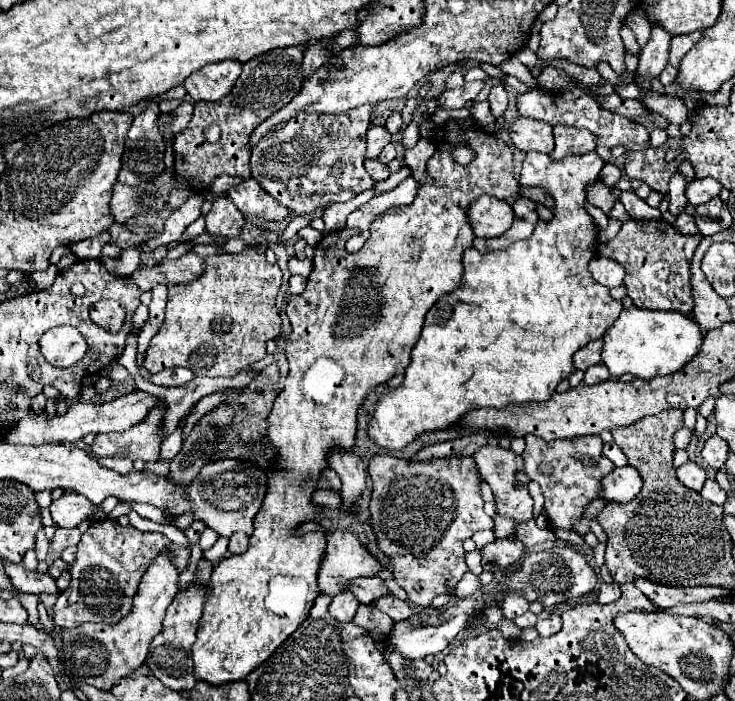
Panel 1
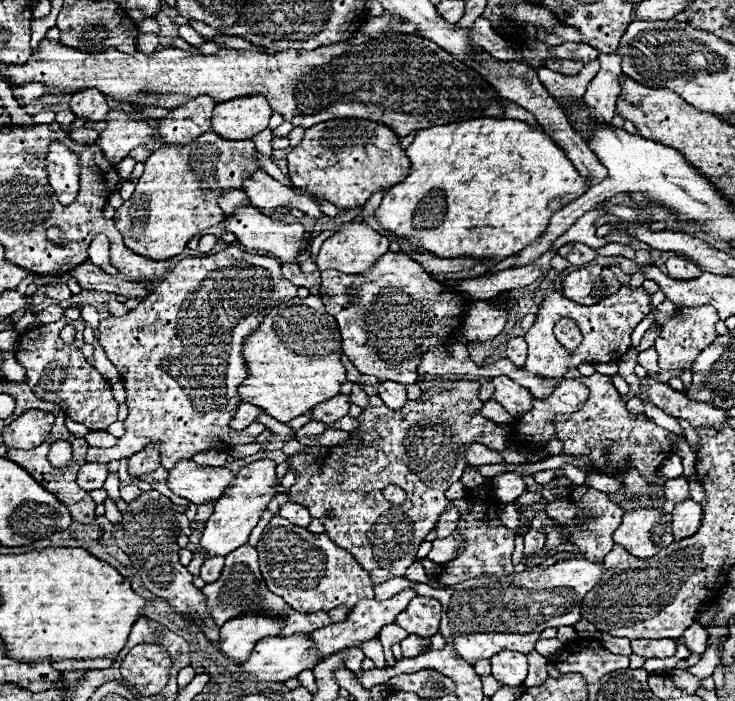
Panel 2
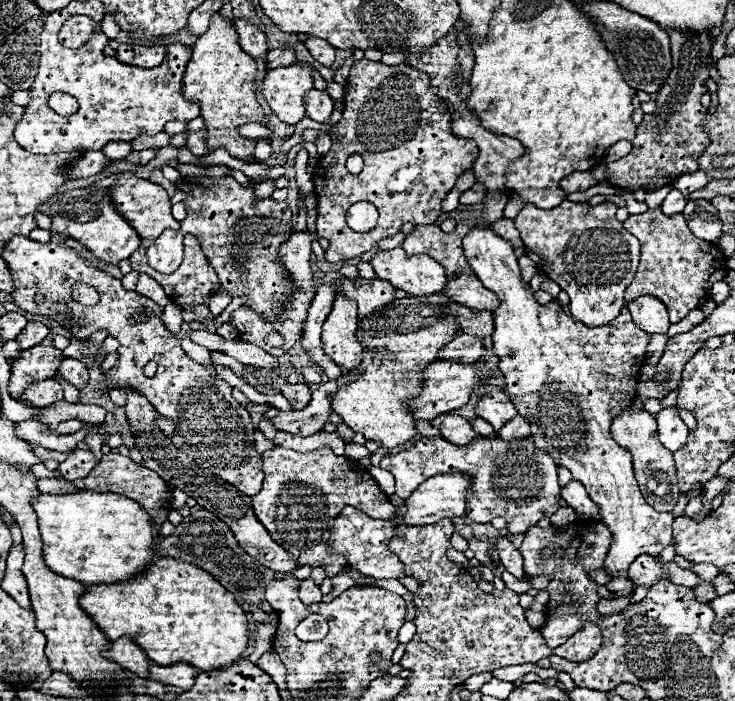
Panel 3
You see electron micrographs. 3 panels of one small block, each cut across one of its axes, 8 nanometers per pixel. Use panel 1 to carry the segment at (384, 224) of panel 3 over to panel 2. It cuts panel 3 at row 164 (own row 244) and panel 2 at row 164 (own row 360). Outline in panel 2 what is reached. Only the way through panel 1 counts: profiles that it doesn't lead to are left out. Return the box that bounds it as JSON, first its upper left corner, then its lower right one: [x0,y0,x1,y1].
[288,120,410,210]

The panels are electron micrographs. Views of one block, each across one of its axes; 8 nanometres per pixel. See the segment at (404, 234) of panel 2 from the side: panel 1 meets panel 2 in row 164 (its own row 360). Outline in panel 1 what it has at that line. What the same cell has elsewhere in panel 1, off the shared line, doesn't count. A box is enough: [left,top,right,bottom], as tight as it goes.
[368,152,622,450]

